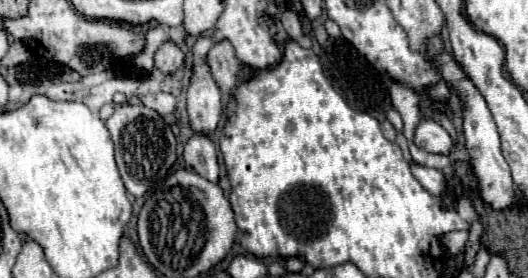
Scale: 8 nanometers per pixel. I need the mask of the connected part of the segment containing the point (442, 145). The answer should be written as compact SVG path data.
M422 119L420 125L416 127L416 135L414 135L414 143L434 155L448 155L452 149L452 139L446 133L446 129L442 129L440 123L432 121L432 119Z

